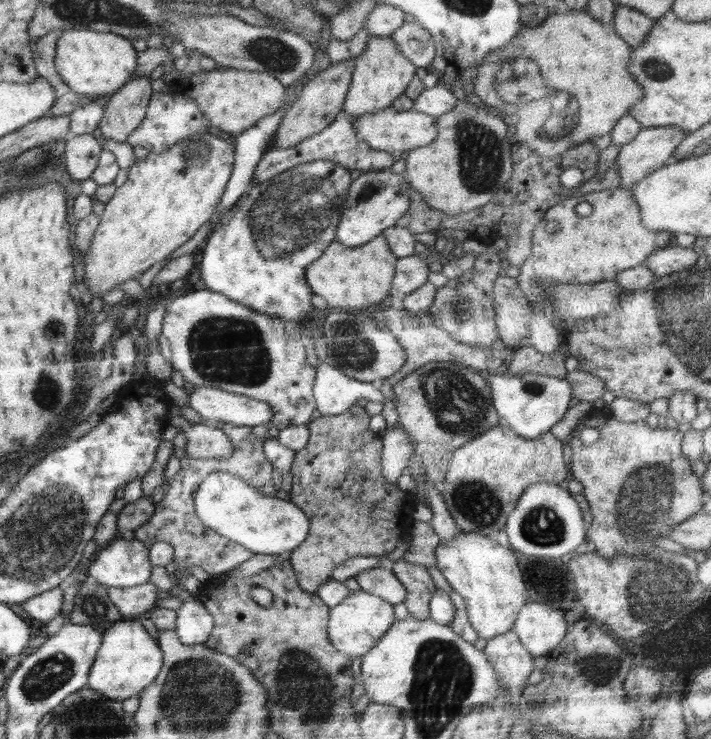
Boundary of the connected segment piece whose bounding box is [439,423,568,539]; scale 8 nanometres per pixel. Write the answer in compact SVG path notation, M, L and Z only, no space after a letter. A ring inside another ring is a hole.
M498 424L453 452L446 476L442 479L443 484L439 484L441 495L454 522L460 526L462 532L480 533L487 537L493 536L495 539L494 535L505 527L506 519L516 506L524 489L537 482L558 485L566 479L568 476L567 454L567 442L560 441L550 431L538 438L527 439L516 434L508 425Z

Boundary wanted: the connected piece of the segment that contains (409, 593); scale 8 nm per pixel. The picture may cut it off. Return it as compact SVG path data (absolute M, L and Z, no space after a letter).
M401 558L393 564L392 571L406 589L403 603L409 616L417 620L429 619L429 602L438 589L427 568Z

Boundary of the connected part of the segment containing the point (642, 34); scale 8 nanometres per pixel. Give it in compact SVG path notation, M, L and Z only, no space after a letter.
M616 5L611 24L616 34L624 42L636 48L645 41L646 35L649 34L654 23L655 19L646 16L639 10L624 5Z

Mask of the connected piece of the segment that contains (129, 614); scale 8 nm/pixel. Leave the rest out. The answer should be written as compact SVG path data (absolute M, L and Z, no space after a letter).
M150 582L127 588L108 587L106 594L124 619L147 616L158 600L156 586Z

